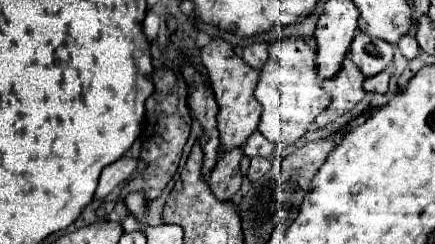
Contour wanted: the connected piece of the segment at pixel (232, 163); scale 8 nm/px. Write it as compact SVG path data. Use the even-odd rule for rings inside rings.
M244 148L228 150L220 156L214 170L210 172L210 188L216 192L216 198L220 200L232 200L242 184L242 172L240 172L240 160L244 158Z

